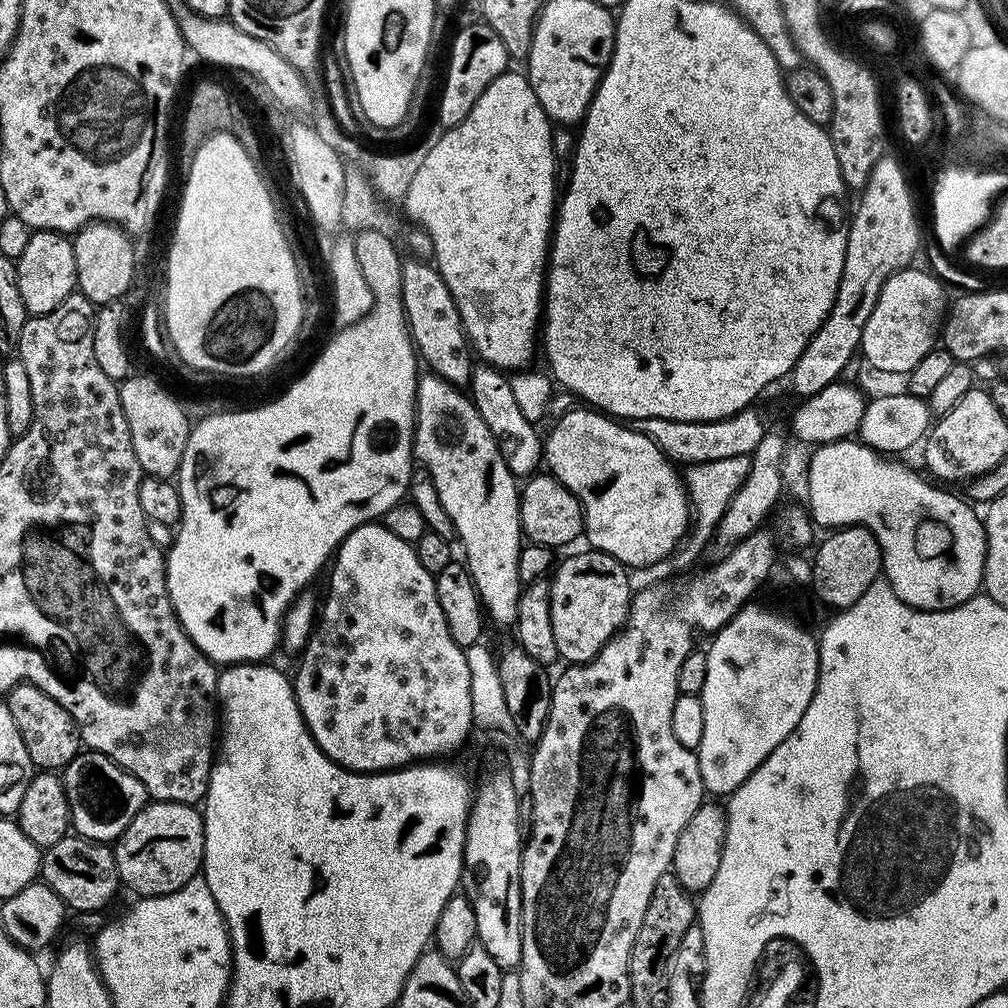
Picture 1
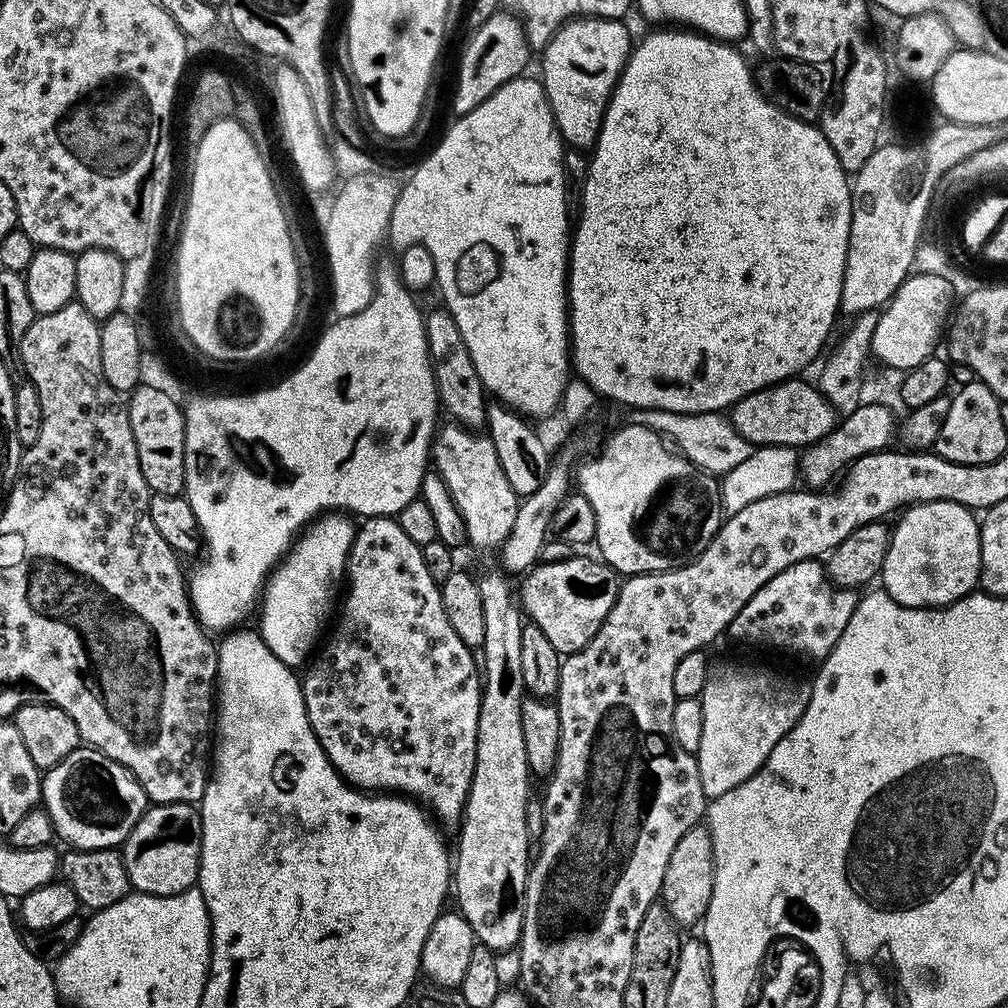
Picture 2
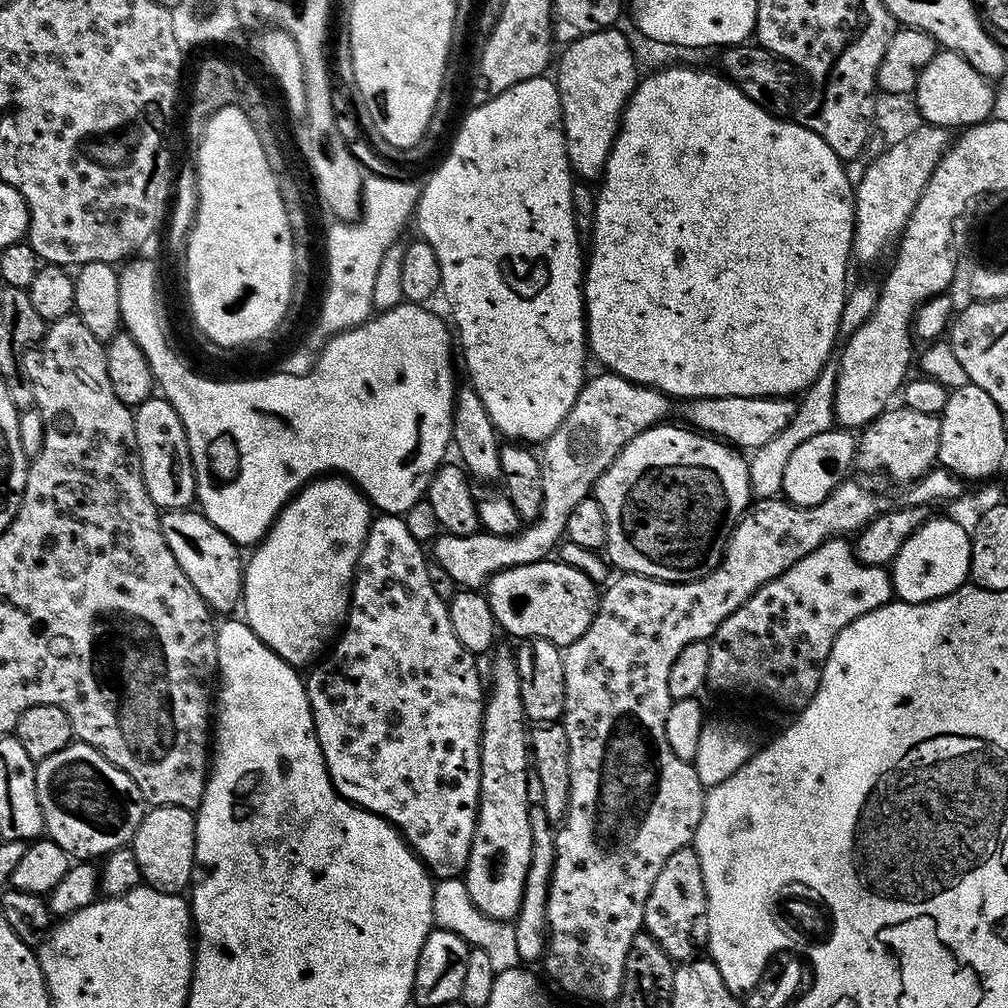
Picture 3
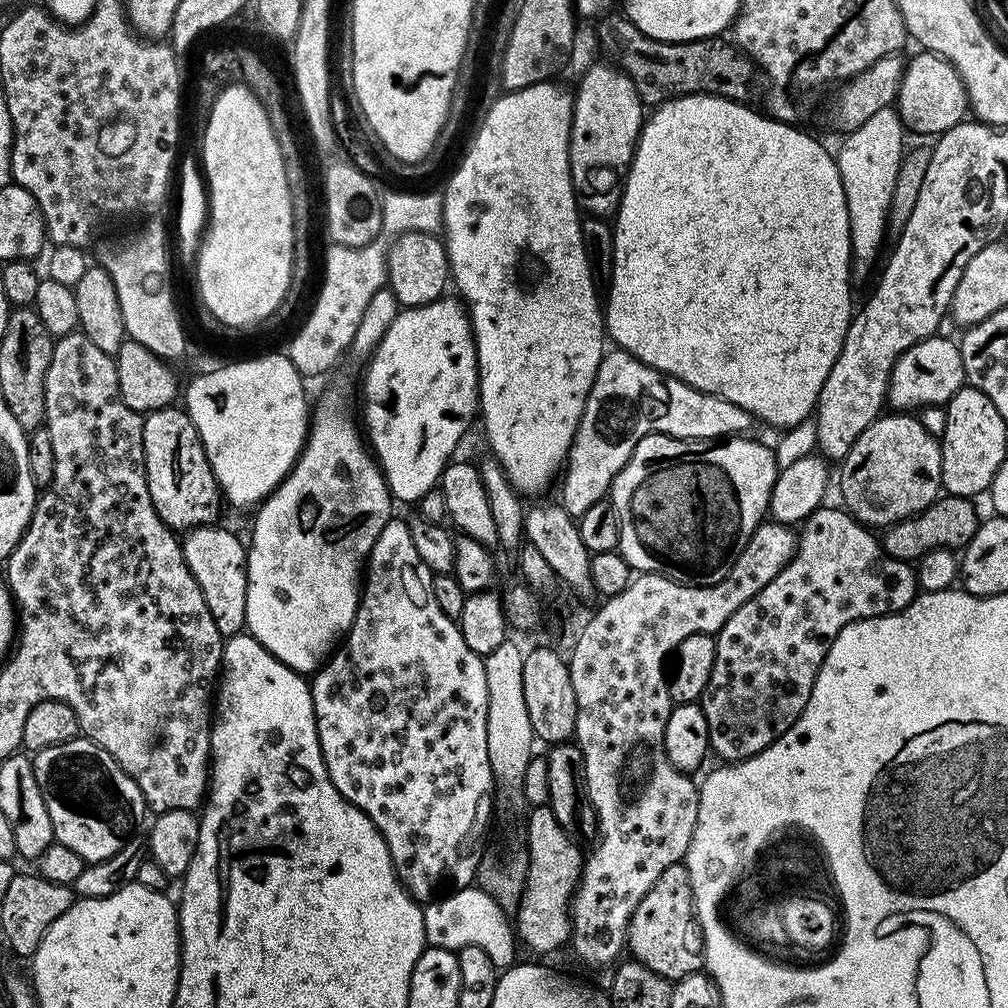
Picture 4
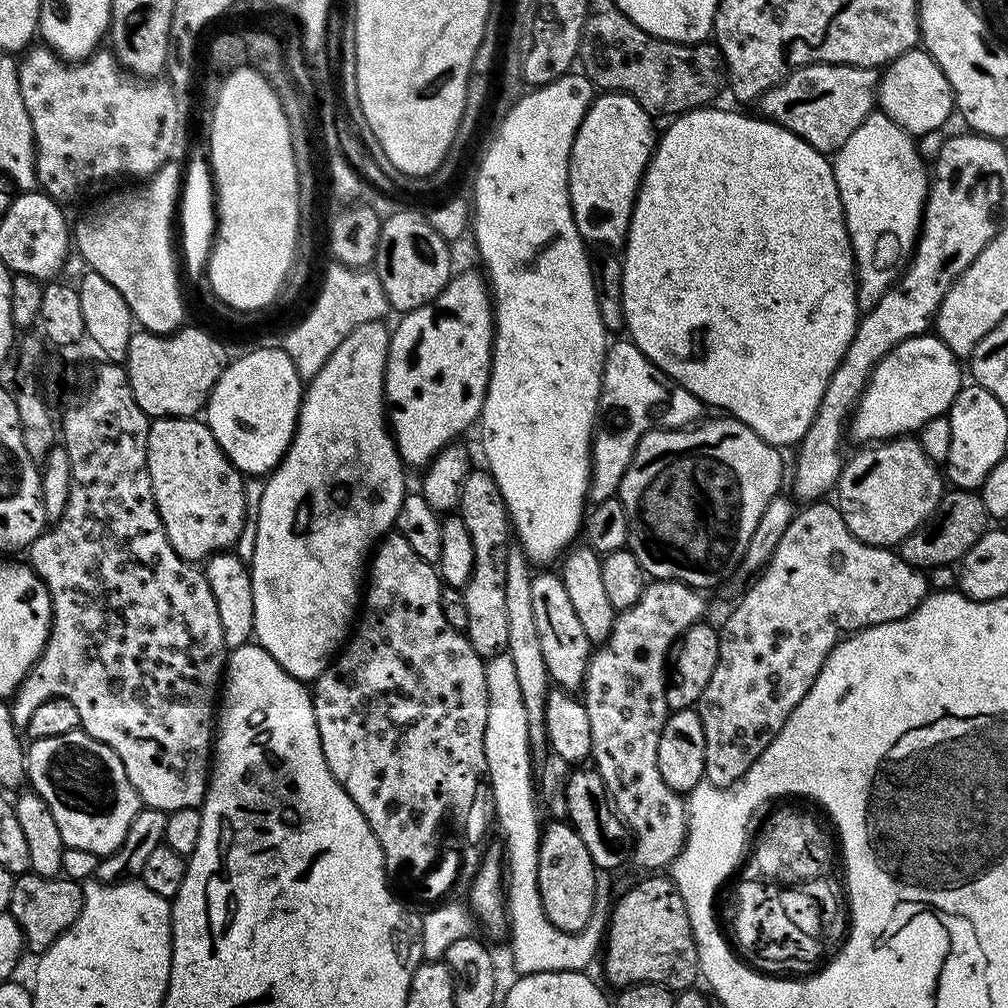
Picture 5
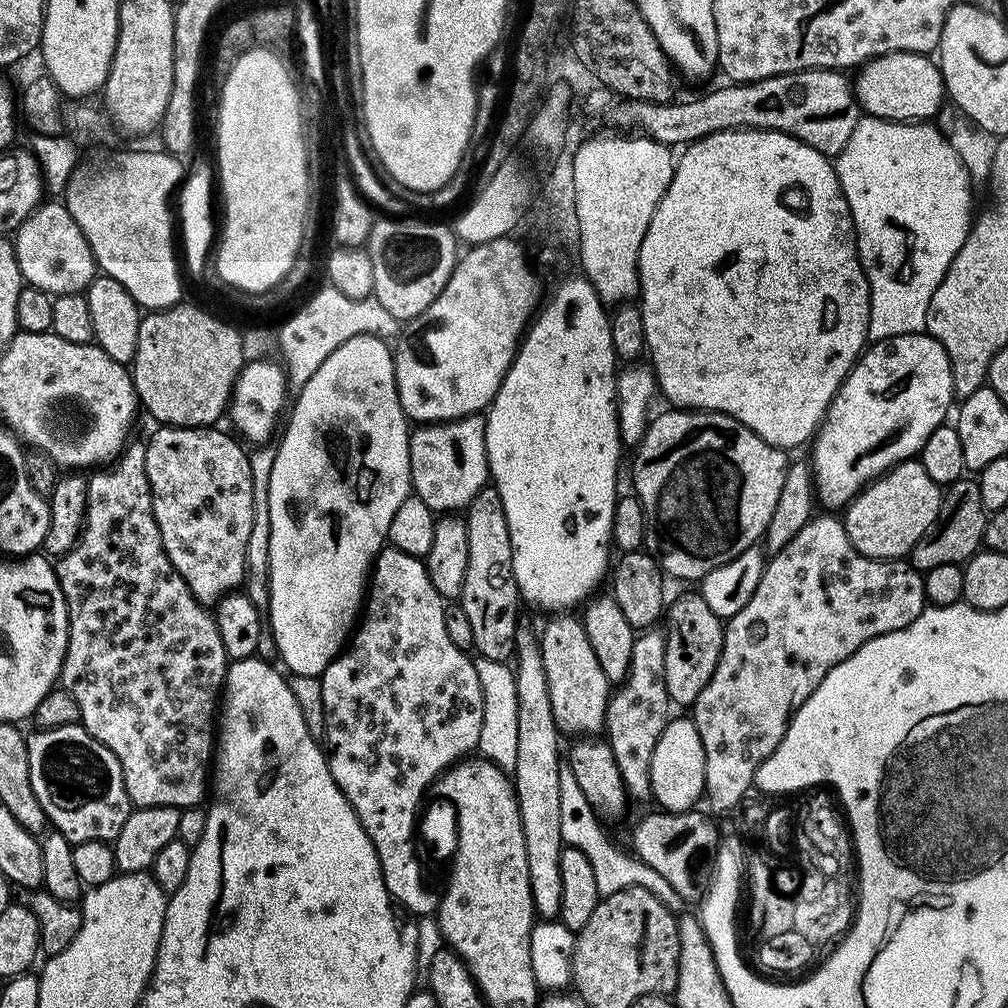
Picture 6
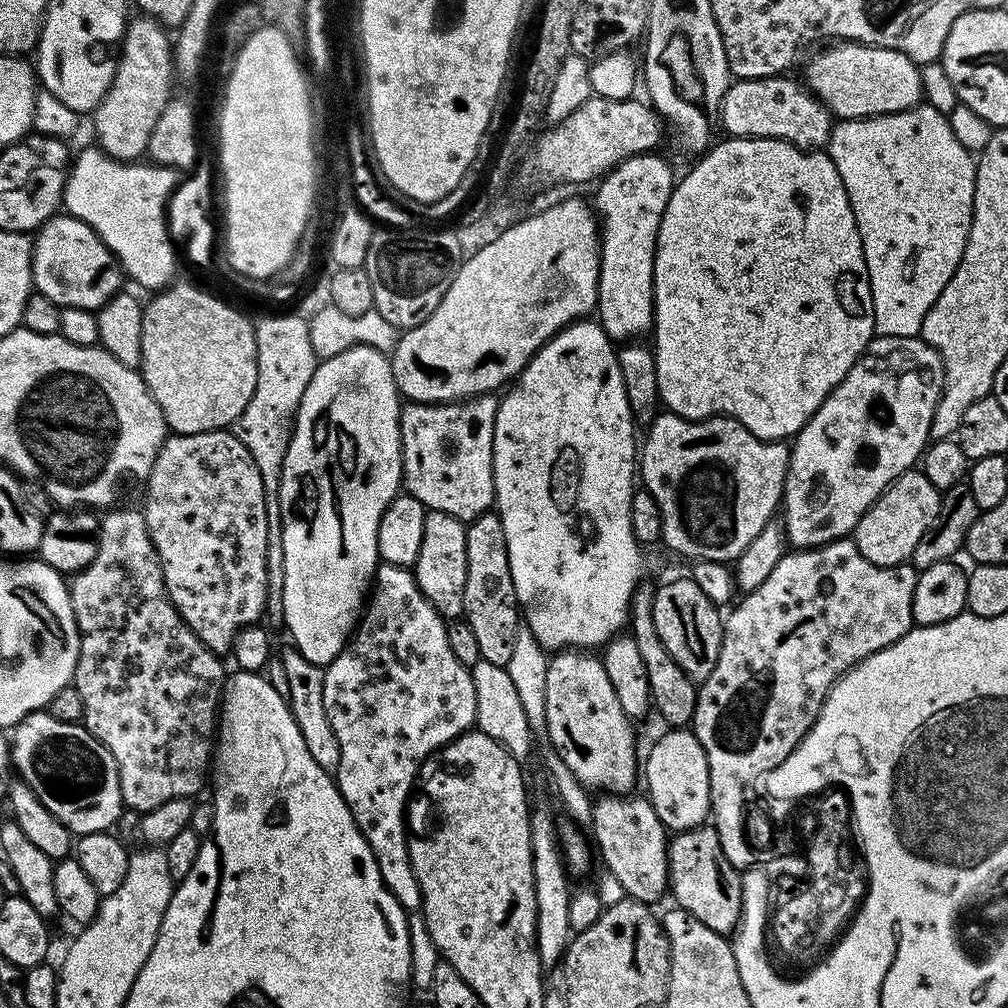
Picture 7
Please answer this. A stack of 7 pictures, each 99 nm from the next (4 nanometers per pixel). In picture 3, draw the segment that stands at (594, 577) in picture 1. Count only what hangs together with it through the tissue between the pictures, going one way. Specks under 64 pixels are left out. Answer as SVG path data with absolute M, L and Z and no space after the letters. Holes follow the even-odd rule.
M545 558L538 562L503 568L501 572L495 572L487 580L486 595L501 633L509 632L510 635L520 640L546 638L546 642L563 650L578 638L582 638L582 634L586 634L586 626L590 626L596 613L598 585L582 570L561 564L556 558Z

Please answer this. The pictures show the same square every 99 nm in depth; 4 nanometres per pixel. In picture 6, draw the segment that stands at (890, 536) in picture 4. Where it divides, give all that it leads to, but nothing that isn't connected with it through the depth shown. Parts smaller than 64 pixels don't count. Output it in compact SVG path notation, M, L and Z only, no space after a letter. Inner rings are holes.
M961 478L947 485L940 497L938 518L934 518L930 530L926 530L926 534L922 534L922 538L912 547L910 553L912 567L923 574L934 570L934 566L967 564L972 555L981 551L989 515L982 506L982 490L978 490L975 479Z

